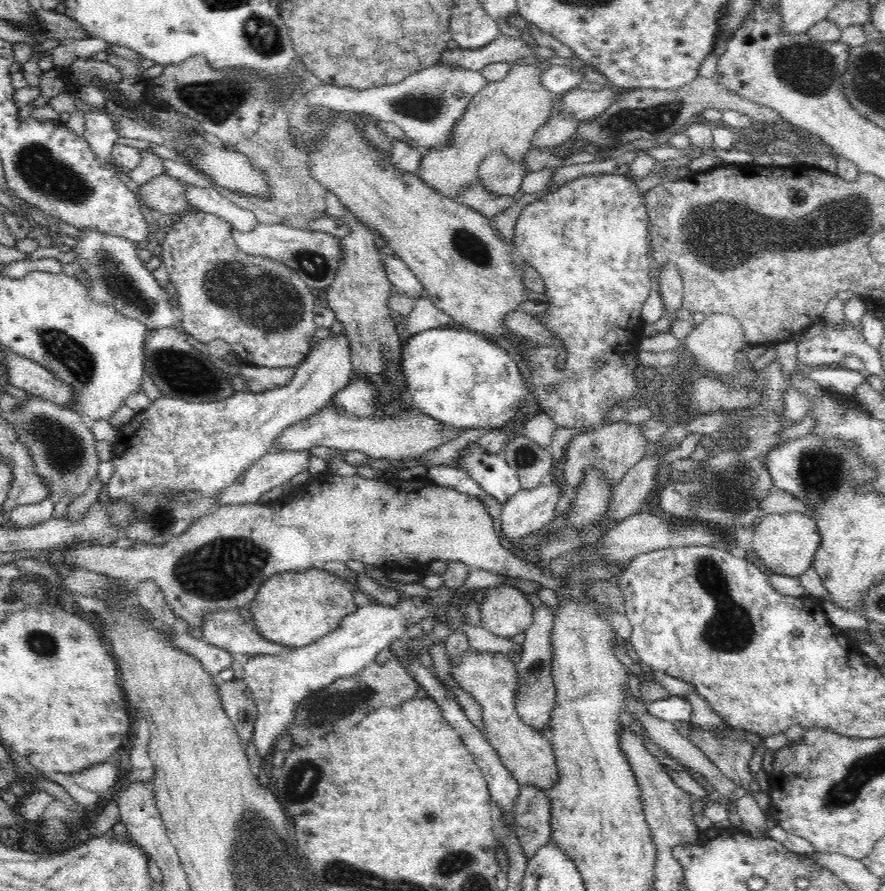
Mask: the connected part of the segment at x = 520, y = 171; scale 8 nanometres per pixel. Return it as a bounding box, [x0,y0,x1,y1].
[480,151,528,197]

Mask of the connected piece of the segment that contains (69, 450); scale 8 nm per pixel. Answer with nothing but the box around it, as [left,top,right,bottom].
[5,395,100,502]

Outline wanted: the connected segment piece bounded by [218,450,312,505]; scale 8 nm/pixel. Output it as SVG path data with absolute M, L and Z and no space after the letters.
M282 451L264 454L246 470L242 483L222 488L218 492L220 505L256 503L264 492L281 486L284 482L310 467L310 451Z

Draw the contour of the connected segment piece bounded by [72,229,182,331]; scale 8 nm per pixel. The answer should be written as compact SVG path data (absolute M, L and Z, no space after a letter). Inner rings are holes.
M78 229L75 237L77 246L72 251L78 257L76 263L82 266L84 274L88 278L88 281L82 280L82 282L87 287L94 302L111 306L114 310L118 310L118 314L123 314L126 318L135 318L152 331L160 330L160 328L181 328L182 309L180 309L180 301L176 297L176 292L166 290L156 283L156 277L152 275L153 272L146 268L140 259L134 241L96 229Z

